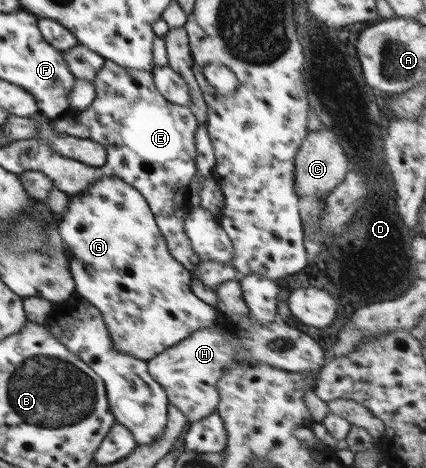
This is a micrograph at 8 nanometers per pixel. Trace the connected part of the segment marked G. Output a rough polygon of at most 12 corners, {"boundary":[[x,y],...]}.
{"boundary":[[118,177],[70,195],[75,293],[148,362],[214,325],[149,203]]}

